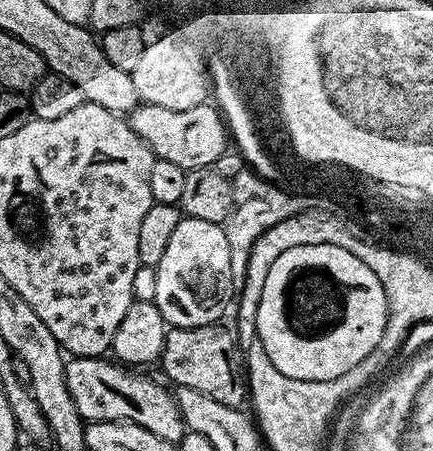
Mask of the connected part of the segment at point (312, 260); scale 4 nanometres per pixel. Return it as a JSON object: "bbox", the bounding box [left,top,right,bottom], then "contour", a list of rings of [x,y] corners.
{"bbox":[256,245,389,379],"contour":[[[334,245],[291,247],[267,271],[256,340],[267,351],[267,359],[291,379],[335,379],[375,351],[388,318],[389,301],[363,259]]]}

